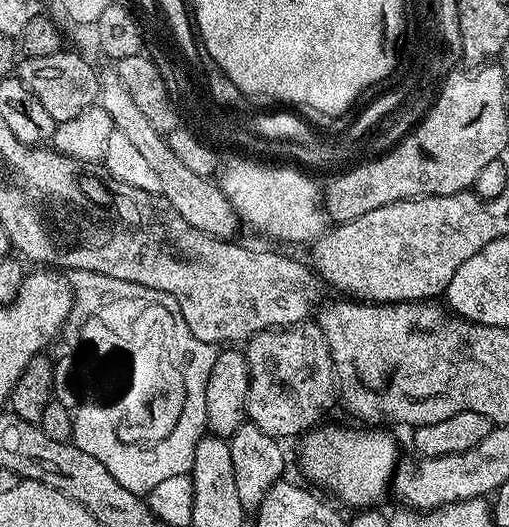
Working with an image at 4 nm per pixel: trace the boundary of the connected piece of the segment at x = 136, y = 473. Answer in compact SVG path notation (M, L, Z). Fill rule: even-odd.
M82 361L79 367L79 404L74 411L75 432L73 435L74 445L81 448L81 452L89 452L89 456L101 460L105 468L109 468L109 476L117 480L129 492L140 496L150 494L157 484L170 480L173 476L190 474L195 459L197 444L207 430L207 417L205 416L205 384L209 384L209 378L189 378L189 390L187 394L187 406L183 411L182 422L176 427L172 438L161 440L155 447L148 450L136 452L136 450L125 450L116 441L117 432L109 416L105 416L100 406L91 406L95 398L99 398L99 374L95 374L95 366L89 361Z

